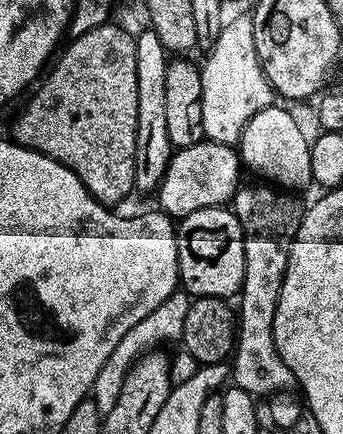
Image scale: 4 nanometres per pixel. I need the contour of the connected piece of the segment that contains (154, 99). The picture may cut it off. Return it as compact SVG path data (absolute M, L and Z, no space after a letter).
M145 27L142 33L136 34L136 38L135 79L139 90L139 119L135 127L135 179L133 184L138 194L153 195L161 185L163 175L169 166L169 159L175 152L171 139L167 135L167 67L171 57L165 52L163 43L159 43L159 35L155 35L153 28Z

